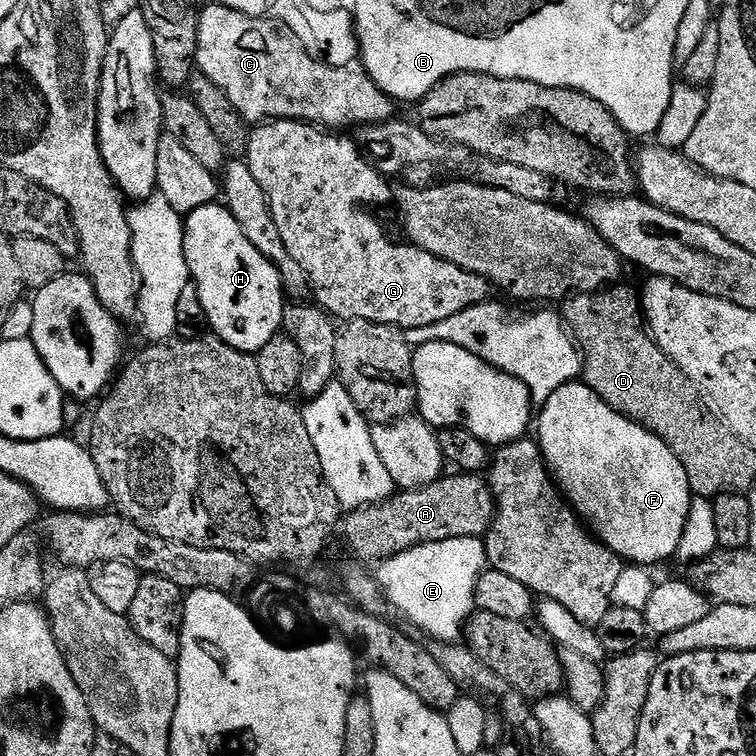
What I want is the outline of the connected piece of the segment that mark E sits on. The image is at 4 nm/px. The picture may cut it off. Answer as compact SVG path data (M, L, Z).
M475 536L430 542L391 556L379 568L380 586L384 589L385 601L390 602L391 607L393 604L414 627L421 628L428 638L456 642L461 639L462 629L476 608L476 579L486 568L486 544L483 539Z

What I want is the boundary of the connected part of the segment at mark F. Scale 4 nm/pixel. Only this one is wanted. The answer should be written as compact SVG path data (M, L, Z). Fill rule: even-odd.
M573 382L554 390L554 394L550 394L548 401L539 409L538 424L539 420L538 443L544 452L544 461L548 464L561 493L572 505L576 515L591 529L596 539L603 542L611 552L617 552L621 560L631 562L636 566L653 566L652 564L660 564L663 560L673 559L682 542L682 530L686 530L686 518L690 514L690 506L694 497L690 482L686 478L686 470L682 466L682 462L678 462L678 458L670 450L670 446L666 446L666 442L662 442L662 438L658 438L649 428L643 428L640 424L633 422L630 417L618 414L583 382Z

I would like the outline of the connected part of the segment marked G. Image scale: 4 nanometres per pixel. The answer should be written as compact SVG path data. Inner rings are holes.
M270 120L249 131L246 163L270 202L274 226L278 226L290 258L302 266L314 296L316 292L315 303L337 321L369 320L411 330L434 326L446 318L454 318L462 310L493 299L494 286L485 276L462 270L411 242L395 244L384 233L383 226L364 208L387 200L389 203L394 188L388 185L391 183L384 173L365 157L351 135L337 134L304 120Z

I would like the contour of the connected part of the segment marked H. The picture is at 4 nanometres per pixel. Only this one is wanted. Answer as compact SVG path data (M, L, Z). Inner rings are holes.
M213 202L198 206L198 210L187 213L184 221L184 249L191 283L202 298L202 310L206 310L208 328L221 340L243 352L256 354L275 336L281 335L284 327L283 310L286 293L280 281L280 271L242 234L242 226L234 214L223 203Z

